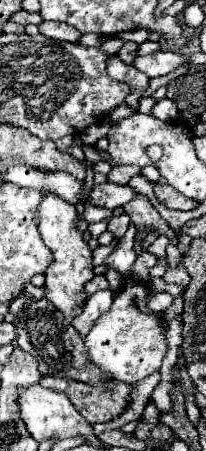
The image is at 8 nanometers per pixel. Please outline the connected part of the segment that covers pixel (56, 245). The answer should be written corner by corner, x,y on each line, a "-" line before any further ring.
53,194
43,196
43,200
37,206
37,226
41,232
43,242
53,252
53,264
45,270
45,298
53,302
59,308
69,308
73,304
79,304
73,316
65,316
65,324
71,324
71,320
81,312
81,292
83,284
93,278
93,264
91,264
91,250
83,238
83,232
79,232
77,224
77,208
65,200
59,200

